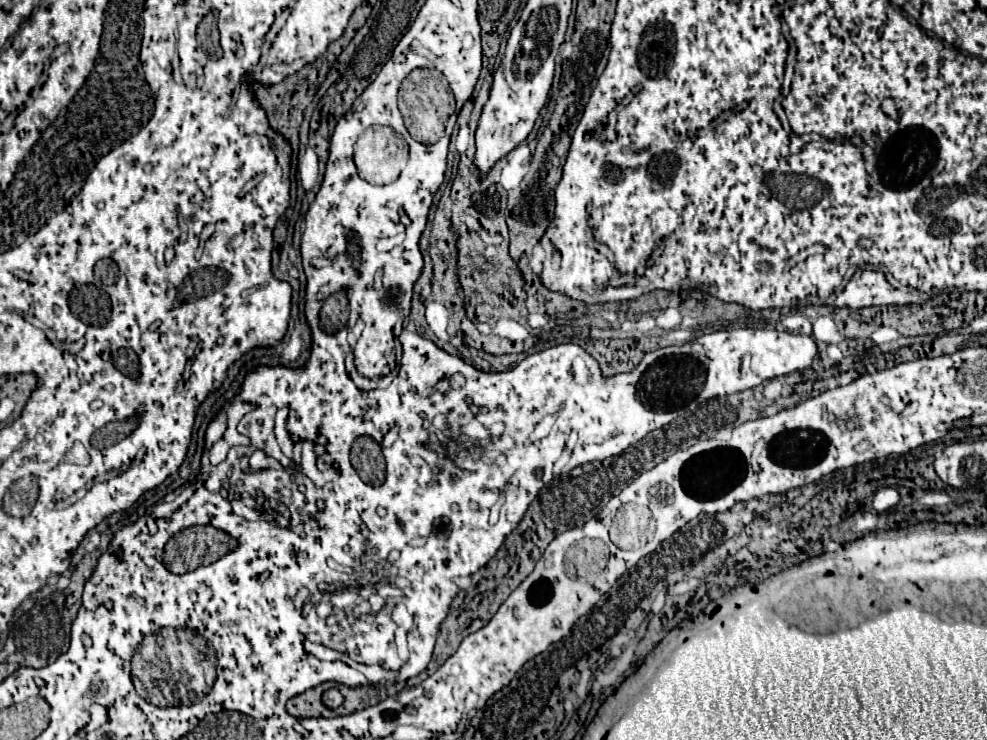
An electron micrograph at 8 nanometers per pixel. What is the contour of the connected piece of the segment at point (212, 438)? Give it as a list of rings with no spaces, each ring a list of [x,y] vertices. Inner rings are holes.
[[[220,412],[216,415],[216,418],[210,422],[205,433],[205,447],[202,456],[208,456],[207,452],[226,432],[225,415],[220,415]],[[221,420],[224,421],[221,424]]]

